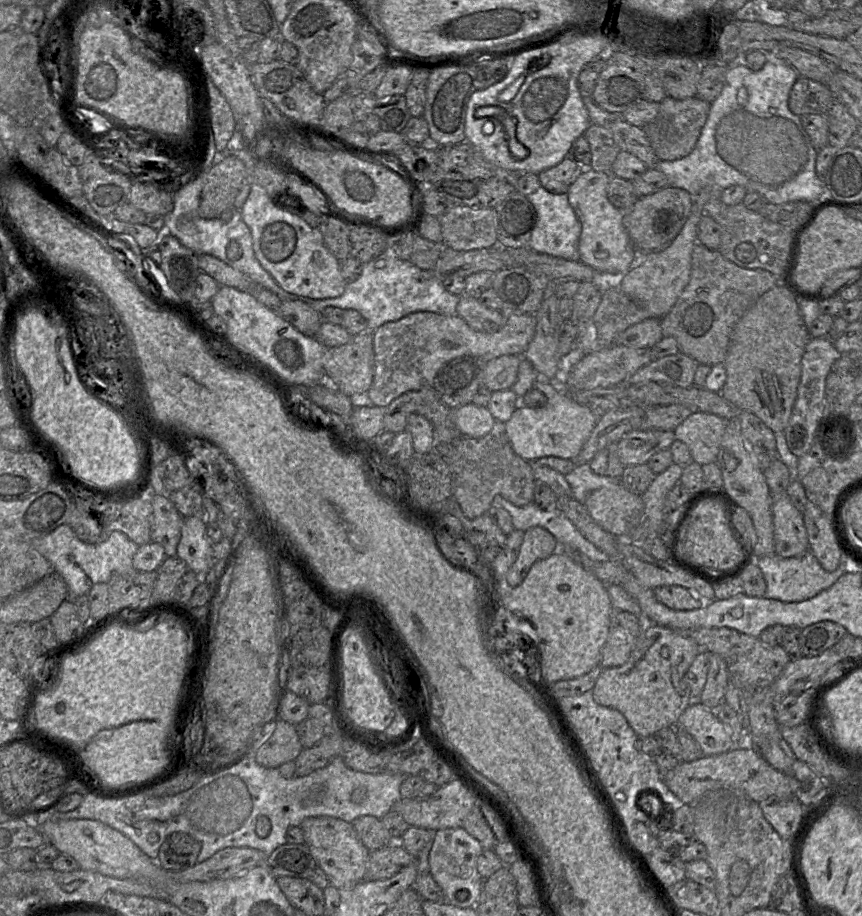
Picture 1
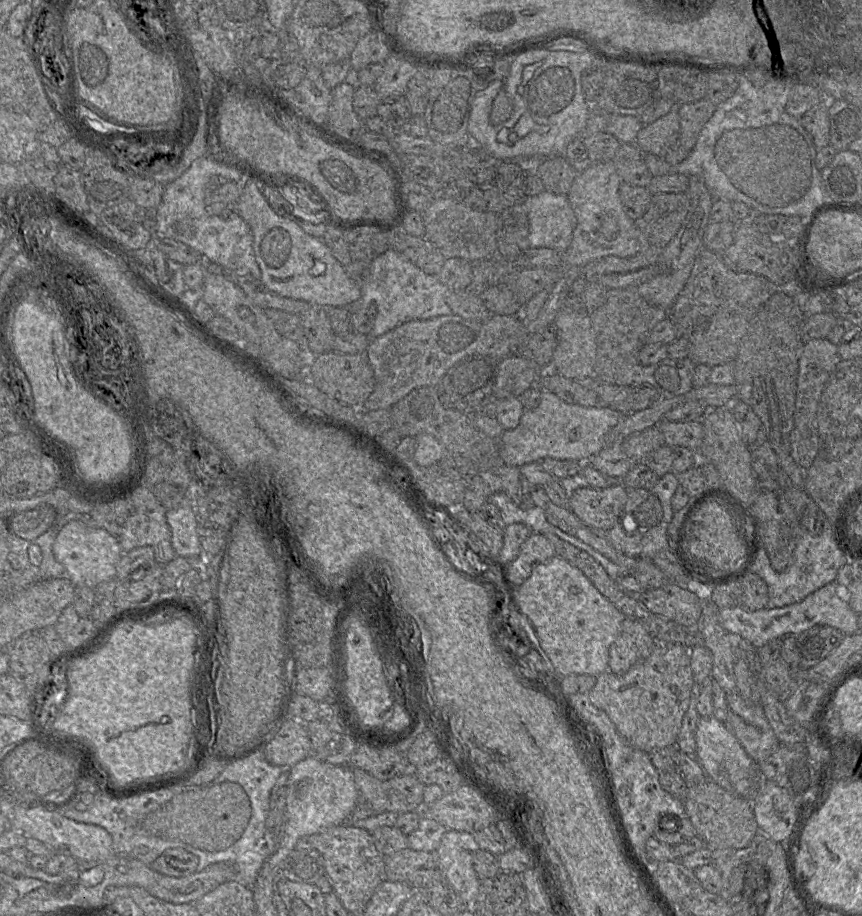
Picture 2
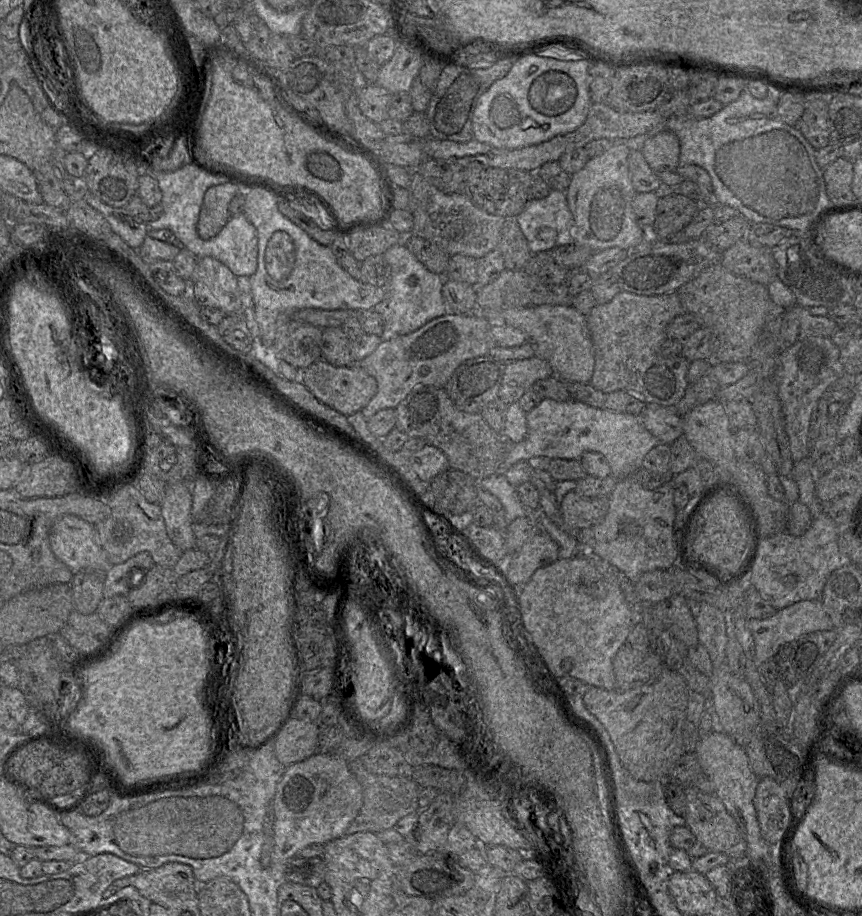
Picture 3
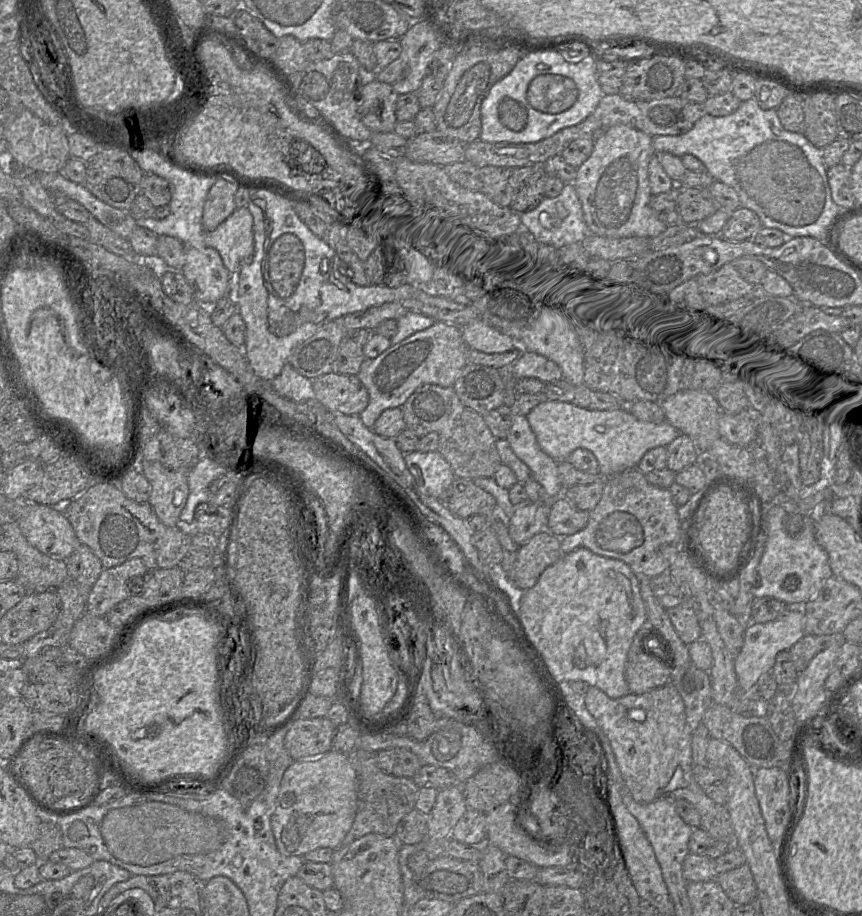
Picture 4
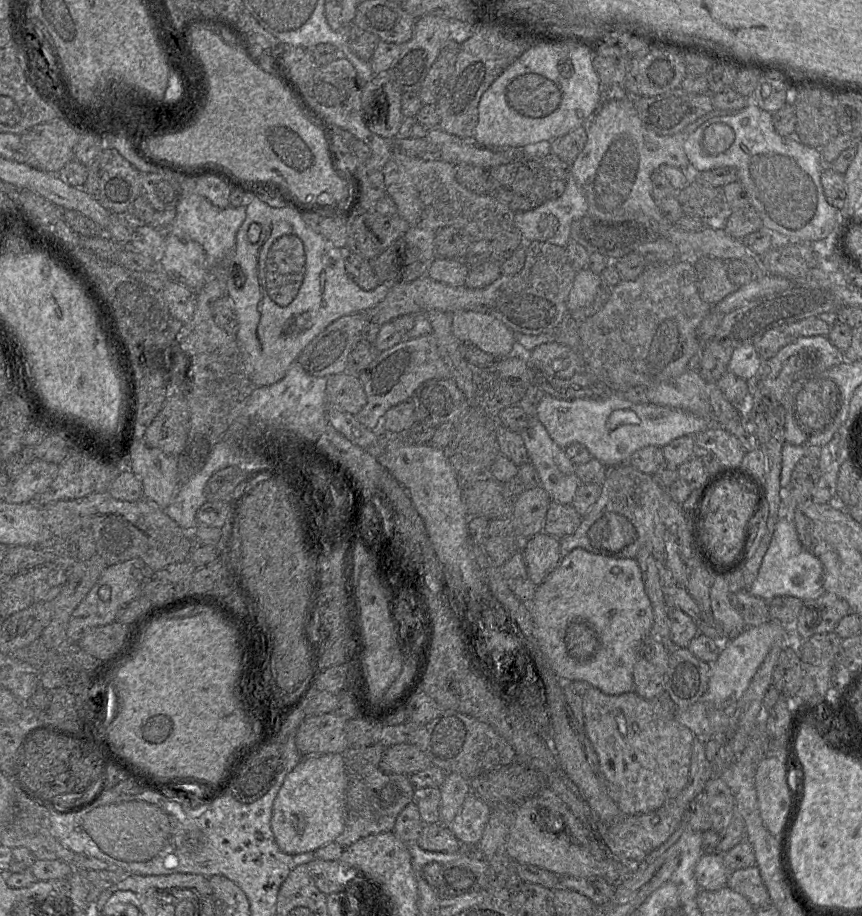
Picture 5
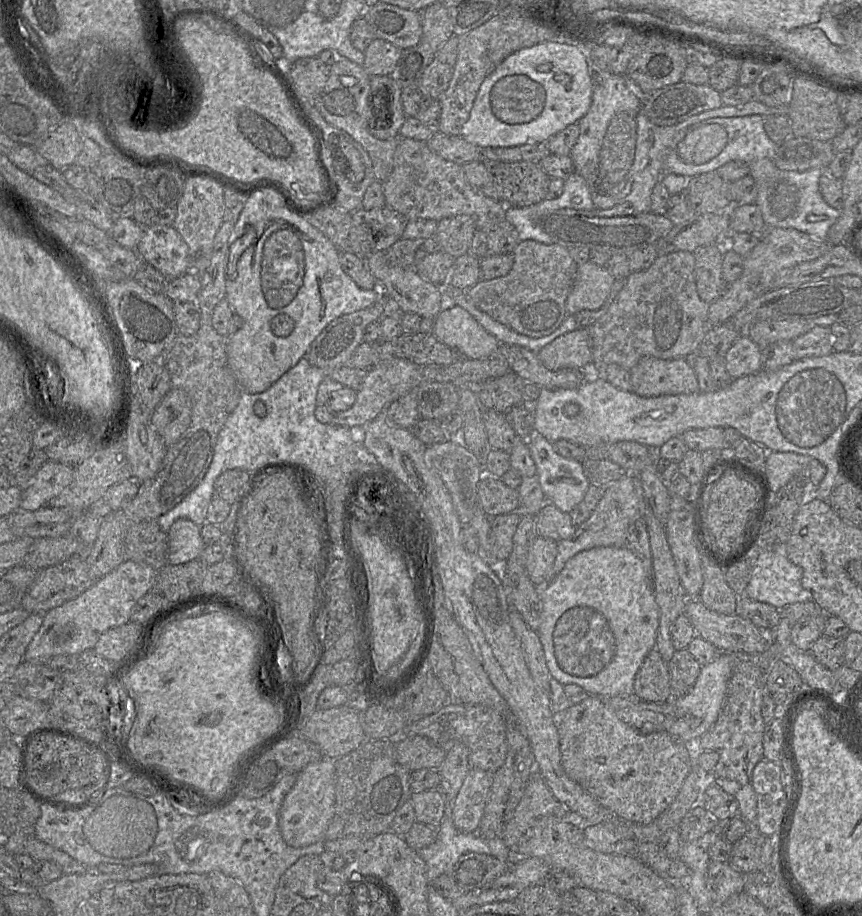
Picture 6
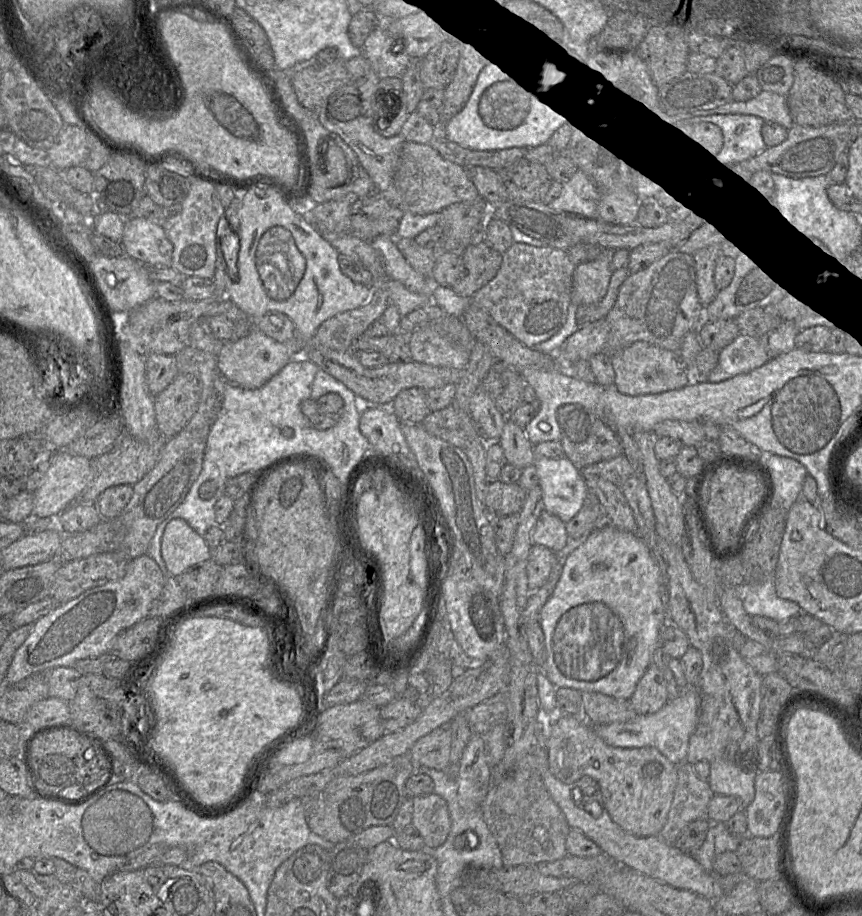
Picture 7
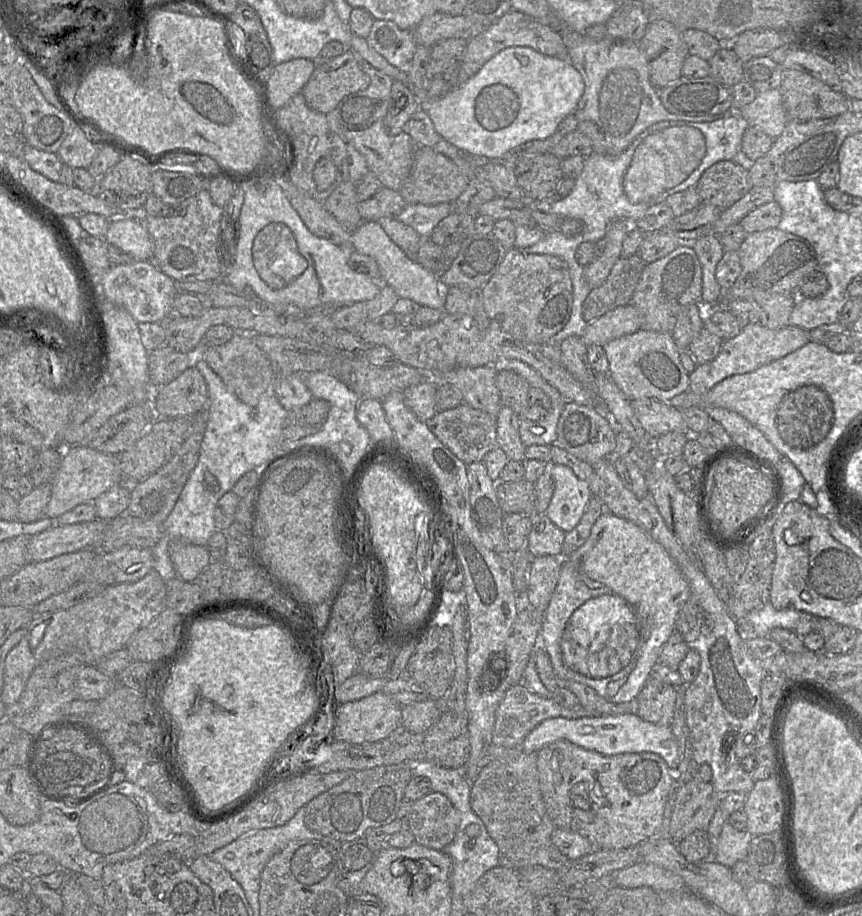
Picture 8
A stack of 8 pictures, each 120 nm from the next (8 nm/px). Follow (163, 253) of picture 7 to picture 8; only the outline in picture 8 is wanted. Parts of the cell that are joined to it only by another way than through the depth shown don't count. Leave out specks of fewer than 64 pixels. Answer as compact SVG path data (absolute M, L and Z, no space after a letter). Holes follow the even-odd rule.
M124 216L109 220L104 236L107 243L128 252L134 261L152 260L154 244L141 220Z

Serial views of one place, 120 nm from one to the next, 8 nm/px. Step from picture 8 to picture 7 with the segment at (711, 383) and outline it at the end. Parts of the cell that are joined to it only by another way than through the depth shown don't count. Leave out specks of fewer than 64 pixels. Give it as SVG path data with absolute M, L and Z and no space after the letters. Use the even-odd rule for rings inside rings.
M739 334L720 350L717 366L708 374L709 382L719 382L753 370L770 359L761 339Z

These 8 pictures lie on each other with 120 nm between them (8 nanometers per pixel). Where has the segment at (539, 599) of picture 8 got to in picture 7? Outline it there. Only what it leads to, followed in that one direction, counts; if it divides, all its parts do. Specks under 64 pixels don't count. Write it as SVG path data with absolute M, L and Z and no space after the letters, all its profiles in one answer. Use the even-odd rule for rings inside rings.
M533 544L527 563L530 592L539 589L546 582L558 560L559 556L551 549L543 545Z

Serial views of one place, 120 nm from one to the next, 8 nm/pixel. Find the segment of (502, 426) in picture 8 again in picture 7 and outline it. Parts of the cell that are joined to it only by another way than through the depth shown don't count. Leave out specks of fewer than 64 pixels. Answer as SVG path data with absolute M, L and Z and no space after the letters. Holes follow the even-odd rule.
M507 418L499 438L507 462L521 469L534 464L534 445L526 436L525 430Z

